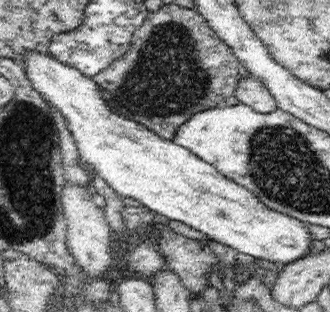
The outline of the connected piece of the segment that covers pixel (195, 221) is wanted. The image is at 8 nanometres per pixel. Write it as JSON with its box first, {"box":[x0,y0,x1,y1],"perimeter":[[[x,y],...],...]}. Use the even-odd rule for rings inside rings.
{"box":[23,50,314,266],"perimeter":[[[29,50],[23,61],[27,65],[27,77],[33,88],[47,104],[59,109],[59,114],[67,119],[69,132],[75,139],[80,159],[90,164],[121,198],[127,196],[134,198],[153,213],[161,214],[169,220],[179,221],[199,230],[207,239],[231,247],[239,253],[255,257],[255,259],[284,266],[310,254],[309,248],[314,239],[309,225],[263,204],[263,201],[259,201],[259,197],[247,187],[223,176],[212,164],[201,160],[188,148],[183,148],[172,140],[163,140],[146,126],[111,112],[102,97],[102,90],[91,76],[86,77],[76,68],[67,66],[55,60],[50,54],[42,52]]]}

